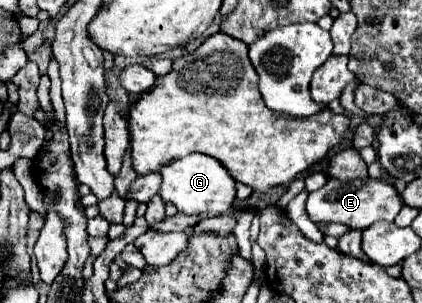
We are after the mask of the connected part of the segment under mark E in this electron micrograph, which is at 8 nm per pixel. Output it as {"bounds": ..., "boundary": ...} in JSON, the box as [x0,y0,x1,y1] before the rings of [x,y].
{"bounds":[307,178,403,230],"boundary":[[[329,178],[321,190],[311,192],[307,198],[307,214],[315,224],[339,222],[353,230],[365,230],[367,226],[371,226],[373,222],[379,222],[379,220],[393,222],[395,216],[399,214],[401,206],[403,206],[403,202],[401,202],[397,190],[393,188],[393,184],[387,180],[375,180],[375,178],[365,178],[365,180],[359,178],[353,182]]]}

